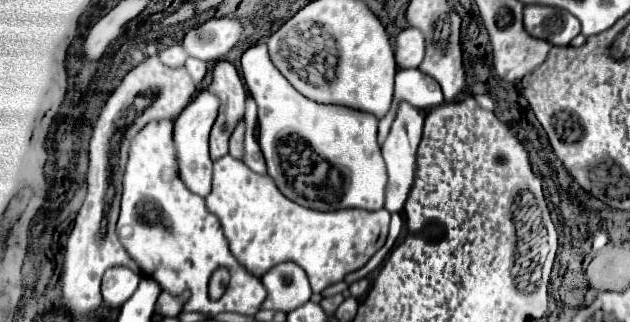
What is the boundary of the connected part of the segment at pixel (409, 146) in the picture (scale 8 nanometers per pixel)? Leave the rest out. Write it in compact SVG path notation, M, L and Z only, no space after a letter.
M401 103L399 111L397 111L397 119L391 125L389 137L385 141L385 145L381 147L383 151L383 159L387 165L387 189L385 189L385 209L389 213L399 213L405 207L405 201L409 197L409 191L415 183L415 155L417 155L417 147L421 141L421 133L423 133L423 121L425 121L425 113L421 109L415 109L407 103Z

